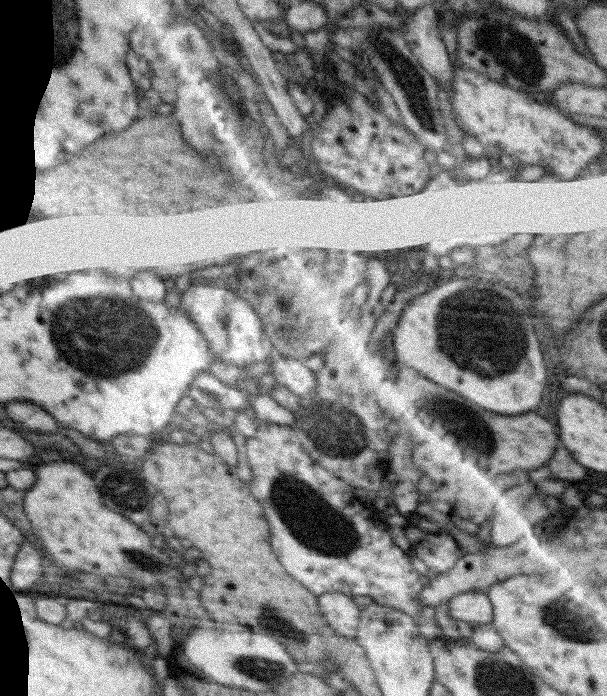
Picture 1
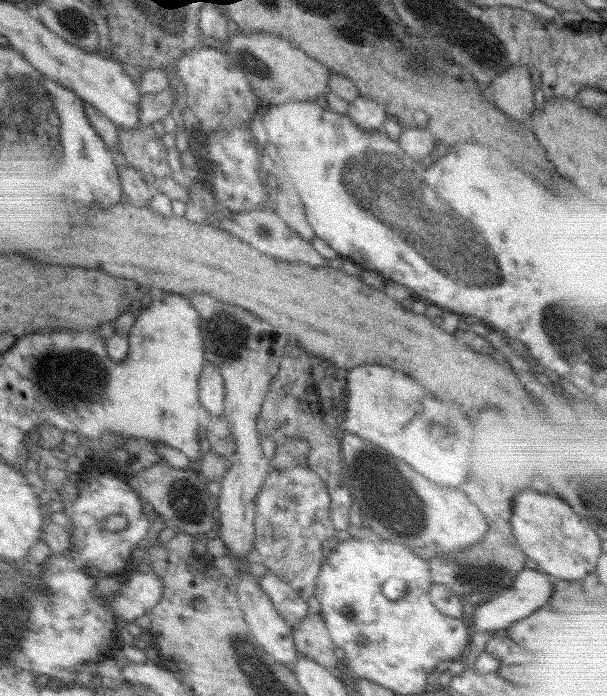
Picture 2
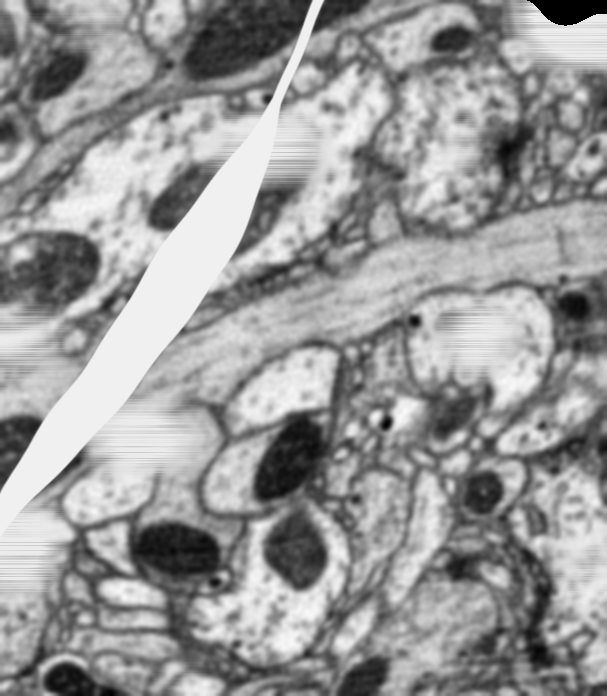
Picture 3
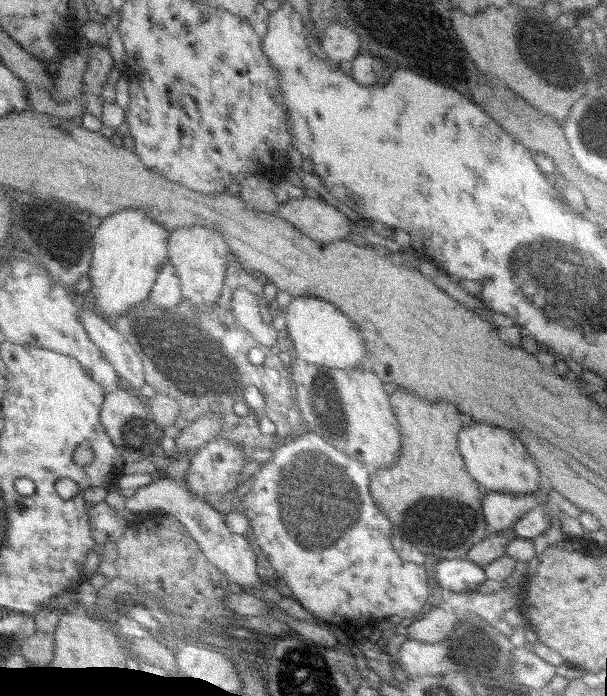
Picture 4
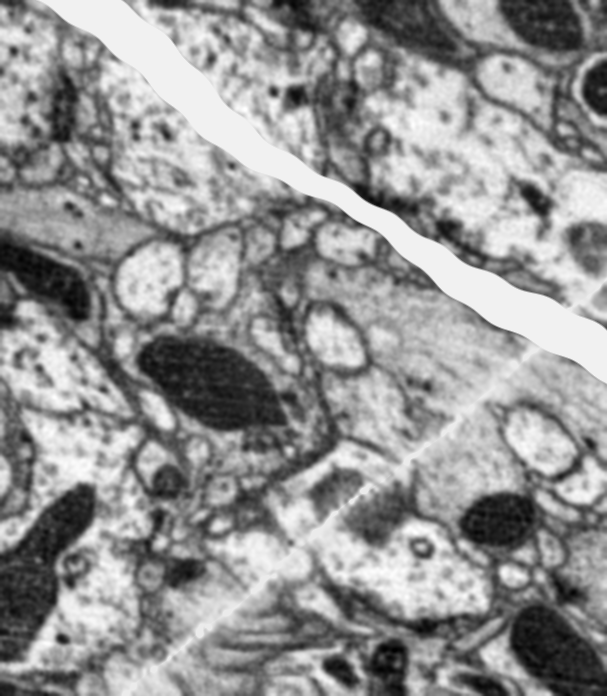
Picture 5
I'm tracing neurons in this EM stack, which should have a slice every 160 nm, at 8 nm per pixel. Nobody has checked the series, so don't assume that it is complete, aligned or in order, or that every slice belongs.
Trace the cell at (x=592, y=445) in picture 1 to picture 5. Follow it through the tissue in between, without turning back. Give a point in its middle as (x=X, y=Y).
(x=540, y=441)

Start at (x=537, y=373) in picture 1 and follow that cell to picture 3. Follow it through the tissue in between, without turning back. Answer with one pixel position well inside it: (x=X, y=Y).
(x=300, y=382)

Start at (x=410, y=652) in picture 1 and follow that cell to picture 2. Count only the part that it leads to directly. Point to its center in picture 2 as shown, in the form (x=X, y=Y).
(x=324, y=688)

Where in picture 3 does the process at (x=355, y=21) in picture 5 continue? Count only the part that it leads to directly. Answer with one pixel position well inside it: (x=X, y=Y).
(x=308, y=76)

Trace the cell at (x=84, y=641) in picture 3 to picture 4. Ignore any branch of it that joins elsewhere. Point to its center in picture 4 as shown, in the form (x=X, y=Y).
(x=437, y=624)

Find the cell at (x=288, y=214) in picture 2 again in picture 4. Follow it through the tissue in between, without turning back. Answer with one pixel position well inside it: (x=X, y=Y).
(x=258, y=192)

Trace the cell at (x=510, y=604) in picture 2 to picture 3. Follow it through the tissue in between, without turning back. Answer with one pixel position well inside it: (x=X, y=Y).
(x=108, y=542)

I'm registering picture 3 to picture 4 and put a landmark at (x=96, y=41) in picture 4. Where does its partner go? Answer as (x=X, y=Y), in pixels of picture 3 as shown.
(x=568, y=110)

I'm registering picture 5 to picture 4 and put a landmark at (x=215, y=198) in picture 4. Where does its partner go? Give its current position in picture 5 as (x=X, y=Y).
(x=222, y=233)

